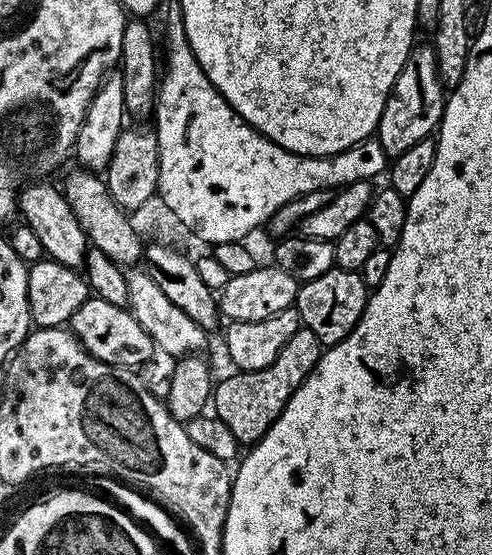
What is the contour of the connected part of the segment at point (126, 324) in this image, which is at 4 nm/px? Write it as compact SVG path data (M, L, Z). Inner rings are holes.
M97 298L86 300L84 306L80 306L76 314L72 314L68 327L76 339L90 351L92 358L117 368L137 369L138 364L148 363L150 355L156 352L152 338L141 328L129 307L112 306L112 302Z

